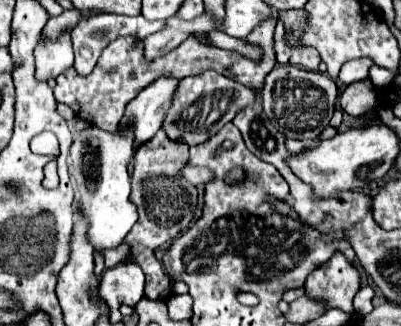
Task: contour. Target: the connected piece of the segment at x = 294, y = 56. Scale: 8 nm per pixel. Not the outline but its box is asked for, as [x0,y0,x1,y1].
[274,22,318,70]

